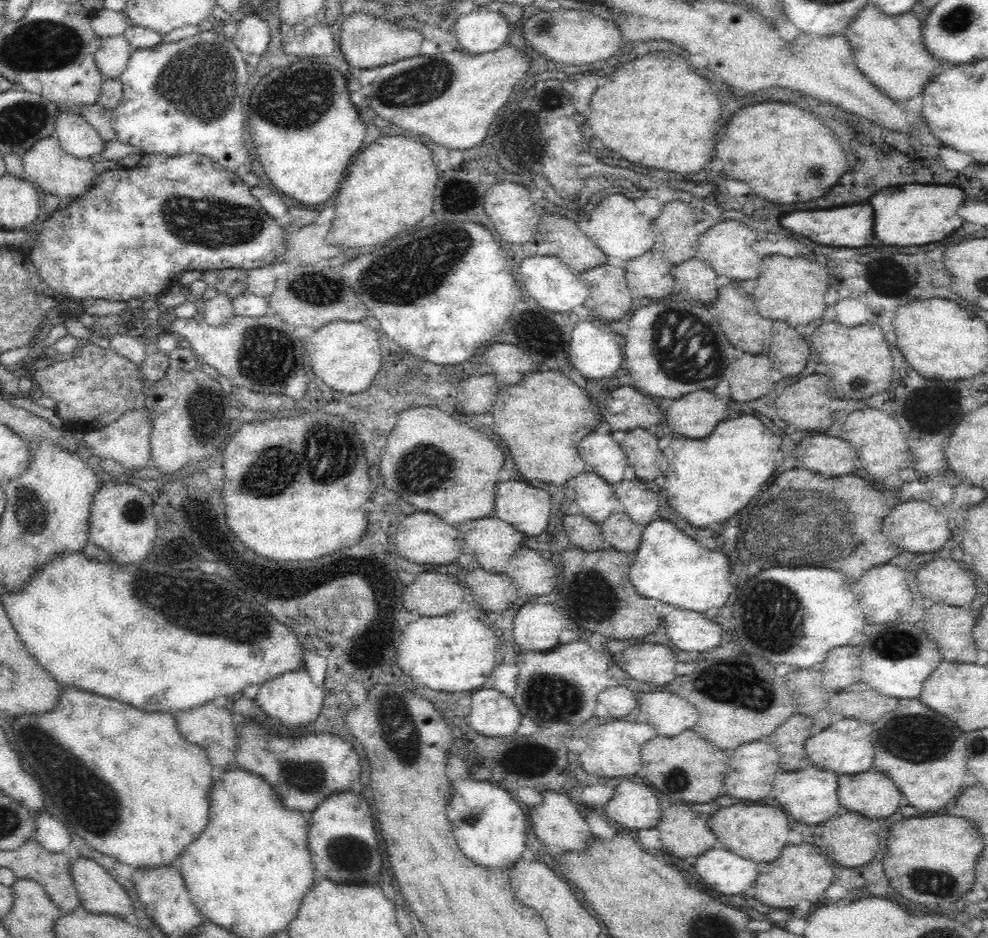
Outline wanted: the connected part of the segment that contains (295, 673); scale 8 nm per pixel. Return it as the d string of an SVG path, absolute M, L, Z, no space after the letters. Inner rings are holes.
M300 668L300 670L288 670L284 674L260 684L256 701L274 724L278 724L286 730L288 728L302 730L306 724L316 720L316 716L320 714L324 696L323 687L314 684L306 668Z

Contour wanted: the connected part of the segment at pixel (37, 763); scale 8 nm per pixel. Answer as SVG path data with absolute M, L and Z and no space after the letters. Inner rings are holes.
M66 686L60 690L58 704L54 706L54 710L44 712L44 714L36 714L36 716L20 716L20 718L14 720L12 728L20 736L20 738L16 738L18 752L24 752L26 760L38 772L38 778L42 780L42 786L48 790L48 794L54 800L54 804L58 806L58 810L66 816L66 822L94 850L106 856L111 856L118 862L131 866L134 870L175 866L178 863L177 859L180 854L184 852L184 848L190 842L194 842L202 834L202 830L206 828L206 824L208 824L208 792L210 792L212 780L217 775L217 769L210 764L206 751L201 746L188 742L180 735L176 726L176 719L171 715L171 712L144 712L119 700L98 696L80 690L75 686Z

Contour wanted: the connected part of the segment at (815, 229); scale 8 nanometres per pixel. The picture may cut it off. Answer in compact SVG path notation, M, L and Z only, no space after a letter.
M869 202L864 204L832 206L822 210L800 210L790 212L780 218L779 223L796 234L810 238L812 242L830 247L860 248L872 242L875 238L873 231L873 208Z

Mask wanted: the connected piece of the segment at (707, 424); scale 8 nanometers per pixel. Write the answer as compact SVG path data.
M696 391L688 392L682 398L674 399L668 408L663 409L663 412L671 432L682 434L686 438L700 439L708 436L716 428L716 424L724 418L727 407L728 403L718 397L716 393Z

